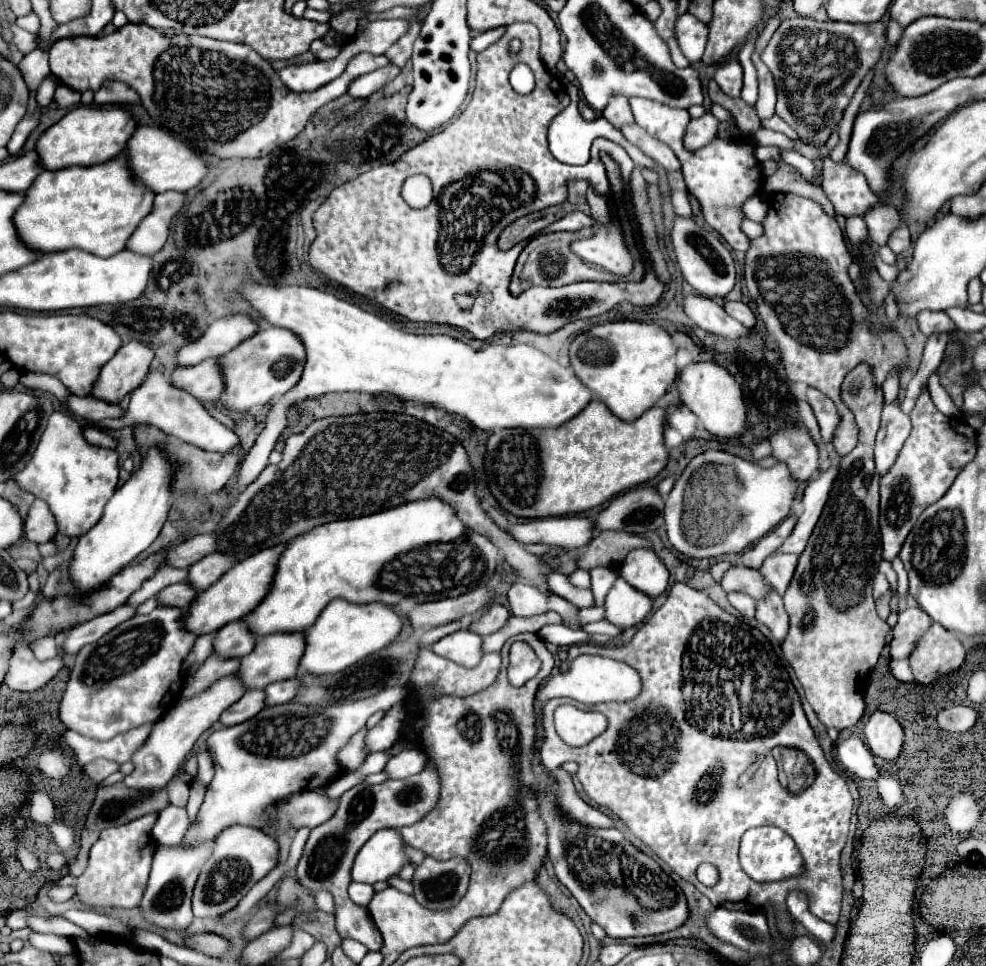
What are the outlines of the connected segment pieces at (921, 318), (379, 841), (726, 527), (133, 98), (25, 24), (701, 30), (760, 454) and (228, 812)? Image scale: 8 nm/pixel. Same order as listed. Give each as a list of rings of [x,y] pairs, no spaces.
[[[922,312],[918,314],[918,326],[926,336],[932,334],[954,334],[956,326],[946,312]]]
[[[378,830],[356,854],[352,866],[352,880],[374,884],[386,880],[390,874],[398,874],[408,862],[402,852],[404,840],[396,830]]]
[[[706,450],[692,458],[680,478],[674,482],[672,492],[666,498],[664,520],[668,542],[686,558],[702,560],[716,558],[724,554],[740,554],[752,542],[774,530],[788,514],[796,494],[796,482],[790,478],[786,464],[776,464],[772,468],[762,468],[760,464],[742,460],[724,450]]]
[[[104,82],[104,86],[94,94],[96,106],[108,106],[108,104],[140,104],[140,98],[134,90],[130,90],[122,82]]]
[[[32,12],[32,14],[28,14],[28,16],[22,16],[22,18],[18,18],[16,20],[16,24],[20,26],[20,28],[24,28],[24,30],[28,30],[28,32],[38,32],[38,26],[40,26],[40,22],[38,22],[38,16]]]
[[[682,14],[674,24],[674,32],[680,44],[680,50],[688,58],[688,62],[690,64],[700,62],[706,46],[706,36],[708,36],[706,24],[696,20],[692,14]]]
[[[764,440],[764,442],[754,444],[754,446],[752,446],[752,456],[754,456],[754,460],[762,460],[762,458],[766,458],[766,456],[772,456],[772,446],[770,446],[770,442]]]
[[[404,686],[384,688],[370,698],[330,708],[312,708],[294,702],[266,706],[248,722],[212,732],[206,740],[206,750],[214,760],[214,782],[208,786],[198,816],[190,824],[180,846],[200,846],[214,838],[218,830],[232,824],[260,828],[266,824],[264,808],[268,804],[304,788],[314,790],[330,784],[340,772],[336,752],[352,734],[364,728],[366,720],[374,712],[390,710],[392,704],[404,698],[404,692]]]

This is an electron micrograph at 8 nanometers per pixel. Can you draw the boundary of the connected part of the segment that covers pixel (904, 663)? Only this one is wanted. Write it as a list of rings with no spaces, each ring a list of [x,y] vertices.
[[[890,660],[890,672],[894,674],[896,680],[902,680],[902,682],[914,682],[914,676],[912,676],[912,670],[908,666],[908,660]]]

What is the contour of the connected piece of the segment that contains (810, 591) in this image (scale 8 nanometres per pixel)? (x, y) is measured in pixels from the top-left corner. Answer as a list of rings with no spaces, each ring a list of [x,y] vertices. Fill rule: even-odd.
[[[858,364],[844,378],[842,400],[856,416],[860,436],[856,448],[840,460],[840,476],[784,594],[790,632],[782,644],[784,658],[798,676],[818,720],[826,728],[836,730],[850,728],[862,718],[862,686],[878,662],[890,632],[890,626],[878,616],[872,598],[872,578],[882,562],[878,524],[880,474],[874,466],[874,438],[880,426],[884,394],[868,364]]]

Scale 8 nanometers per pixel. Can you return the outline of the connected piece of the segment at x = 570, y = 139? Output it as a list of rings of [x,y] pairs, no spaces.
[[[568,84],[567,94],[570,97],[570,106],[568,106],[566,110],[562,110],[562,112],[552,120],[552,124],[550,124],[550,128],[548,128],[550,152],[552,152],[558,160],[562,160],[562,162],[566,162],[566,164],[586,164],[588,158],[590,158],[590,144],[592,144],[592,140],[594,140],[596,136],[604,136],[604,138],[610,138],[610,140],[622,144],[624,150],[628,152],[628,156],[634,160],[634,164],[636,164],[638,168],[650,168],[650,170],[656,168],[656,162],[652,162],[652,160],[650,160],[646,154],[642,154],[636,146],[630,146],[630,144],[626,142],[626,138],[622,136],[622,132],[620,132],[620,130],[614,130],[614,126],[610,126],[610,122],[606,122],[604,116],[598,118],[598,120],[594,120],[594,122],[582,120],[582,116],[580,116],[580,112],[578,112],[578,101],[580,100],[579,89],[574,84]]]

